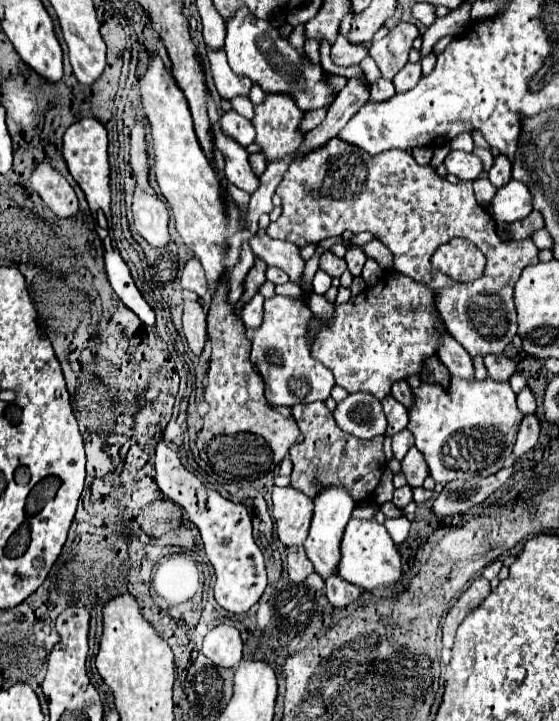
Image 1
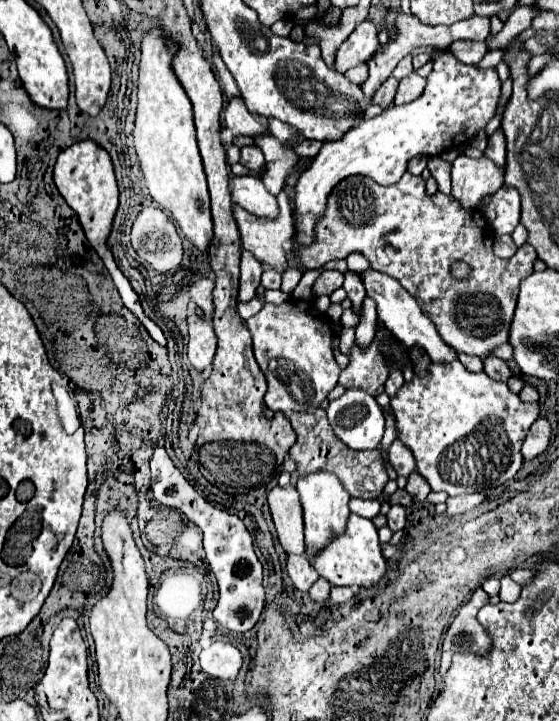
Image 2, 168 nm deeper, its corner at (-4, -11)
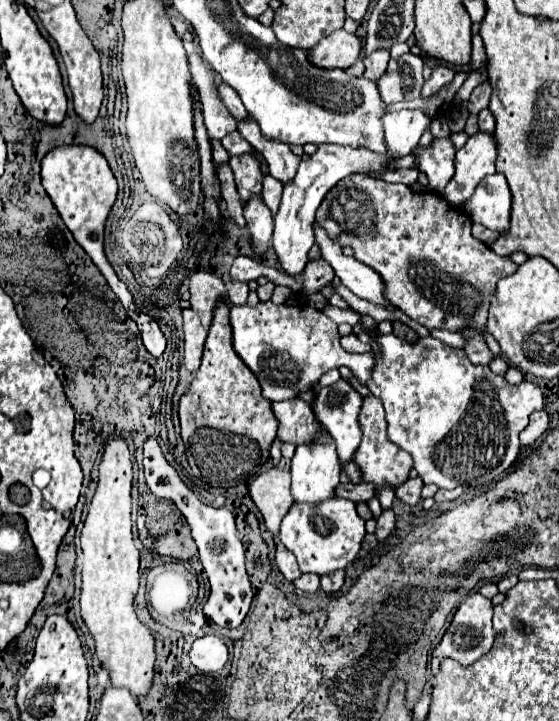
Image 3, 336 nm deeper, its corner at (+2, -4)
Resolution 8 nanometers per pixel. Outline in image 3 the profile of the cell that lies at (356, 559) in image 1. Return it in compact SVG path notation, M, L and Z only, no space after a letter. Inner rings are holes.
M345 498L323 500L321 504L295 504L279 528L279 542L297 556L301 572L327 574L355 562L365 536L365 520L357 516L355 504Z

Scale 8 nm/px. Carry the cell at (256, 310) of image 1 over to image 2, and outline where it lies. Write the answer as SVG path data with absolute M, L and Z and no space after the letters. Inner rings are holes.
M257 297L251 299L249 303L237 303L237 311L239 311L239 315L241 315L243 321L247 321L249 317L253 317L261 307L263 307L263 303Z

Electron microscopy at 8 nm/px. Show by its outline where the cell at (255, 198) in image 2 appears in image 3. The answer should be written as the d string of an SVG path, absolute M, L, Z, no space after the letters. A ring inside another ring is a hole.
M261 198L249 200L245 206L245 222L251 236L251 250L255 256L263 256L271 246L273 216Z

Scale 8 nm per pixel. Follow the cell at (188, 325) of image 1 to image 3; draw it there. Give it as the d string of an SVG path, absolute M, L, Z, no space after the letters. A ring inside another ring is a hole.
M191 308L183 310L183 320L185 320L185 368L189 372L197 372L201 364L207 330L201 326L197 312L193 312Z

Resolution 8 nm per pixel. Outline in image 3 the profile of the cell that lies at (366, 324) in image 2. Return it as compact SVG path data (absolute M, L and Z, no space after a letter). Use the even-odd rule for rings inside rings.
M355 334L343 336L343 338L341 338L341 346L343 346L347 352L355 352L355 354L365 354L365 352L371 352L371 344L361 342Z

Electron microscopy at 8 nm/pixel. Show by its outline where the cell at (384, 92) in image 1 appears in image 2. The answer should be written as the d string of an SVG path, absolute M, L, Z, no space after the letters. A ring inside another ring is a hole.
M389 77L373 95L373 103L387 109L393 105L393 97L395 97L395 91L397 91L397 79L395 77Z

